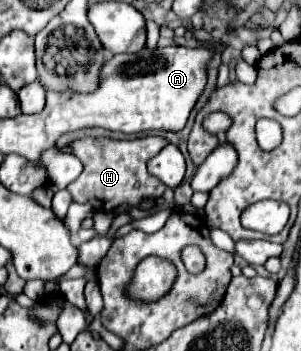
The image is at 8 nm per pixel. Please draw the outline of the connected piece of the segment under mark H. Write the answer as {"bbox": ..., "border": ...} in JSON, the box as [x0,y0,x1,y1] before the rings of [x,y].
{"bbox":[68,137,168,213],"border":[[[82,137],[72,141],[68,147],[82,161],[84,171],[76,181],[70,183],[68,191],[74,201],[90,203],[94,211],[112,213],[120,205],[138,207],[142,201],[160,199],[164,193],[162,181],[146,171],[146,161],[154,157],[168,141],[162,137],[140,137],[132,141],[114,141],[106,137]]]}

